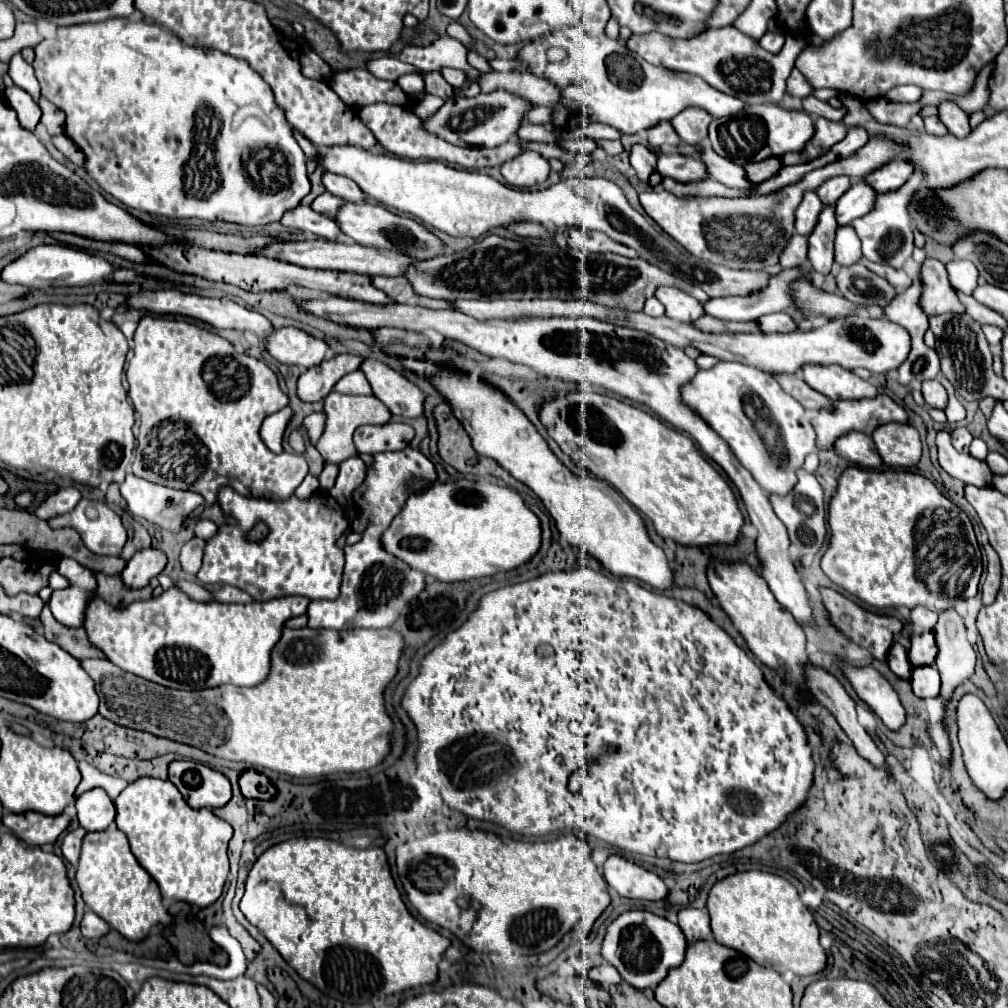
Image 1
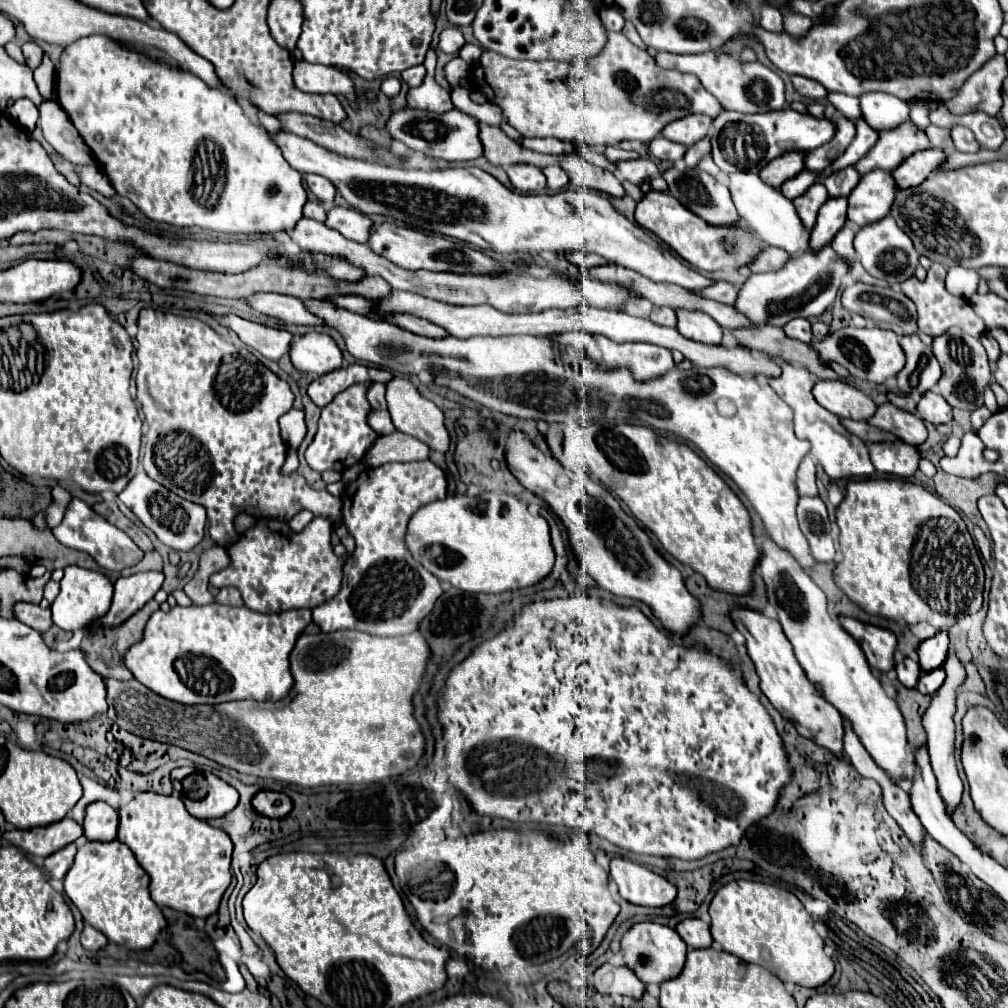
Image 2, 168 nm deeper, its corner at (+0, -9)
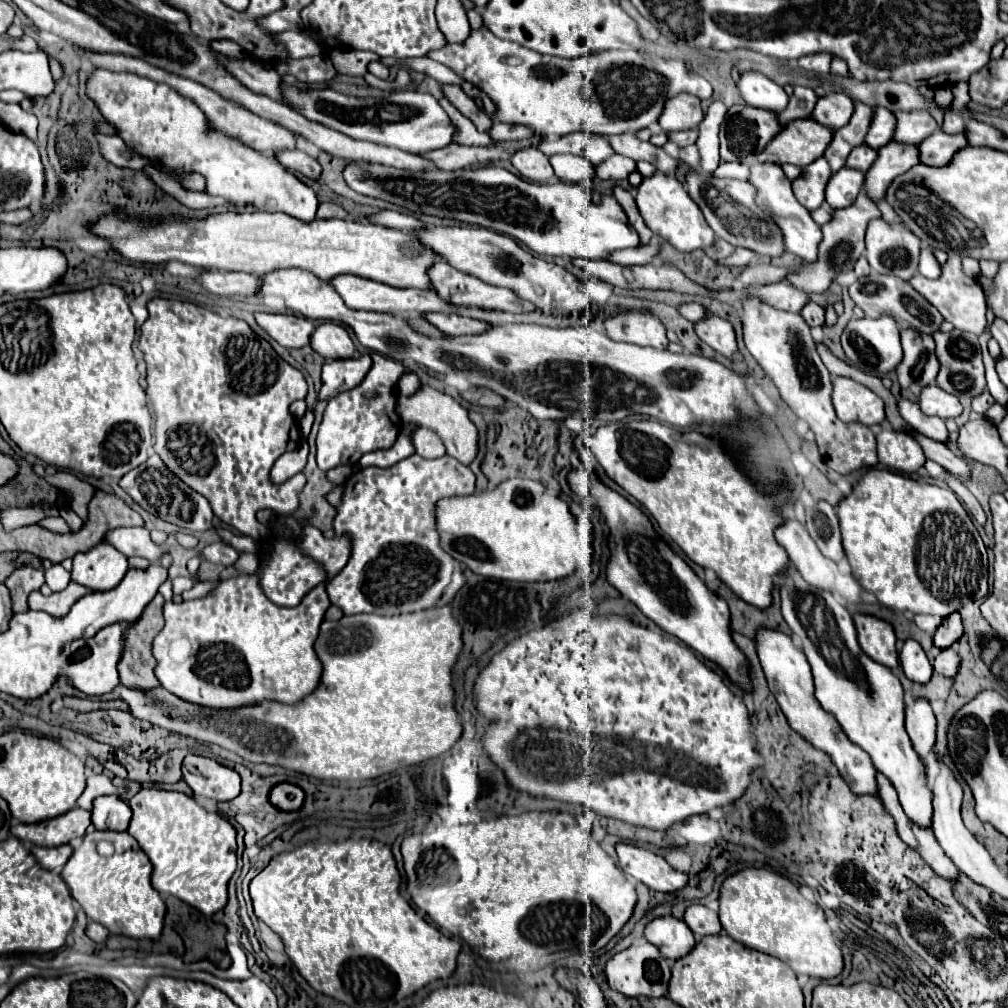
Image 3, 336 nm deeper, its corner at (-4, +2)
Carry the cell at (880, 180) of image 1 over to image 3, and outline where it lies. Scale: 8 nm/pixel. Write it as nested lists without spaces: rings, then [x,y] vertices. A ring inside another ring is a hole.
[[[936,130],[934,134],[930,134],[926,140],[922,140],[918,144],[918,152],[920,152],[920,162],[928,164],[928,166],[946,166],[954,154],[964,148],[968,142],[964,138],[964,134],[954,134],[948,136],[942,130]]]

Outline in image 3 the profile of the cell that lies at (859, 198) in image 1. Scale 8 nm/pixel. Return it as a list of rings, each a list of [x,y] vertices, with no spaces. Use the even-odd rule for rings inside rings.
[[[886,144],[878,150],[878,160],[864,174],[864,194],[872,202],[880,202],[886,198],[886,188],[898,178],[902,172],[910,170],[918,164],[918,148],[904,144]]]

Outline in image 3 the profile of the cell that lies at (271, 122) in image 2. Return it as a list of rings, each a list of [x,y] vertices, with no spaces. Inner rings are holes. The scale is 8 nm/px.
[[[220,40],[220,42],[210,42],[212,44],[212,48],[216,48],[218,52],[222,52],[224,56],[230,56],[232,60],[240,60],[240,58],[244,58],[244,52],[242,52],[242,48],[238,46],[238,44],[232,44],[232,42],[228,42],[228,40]]]

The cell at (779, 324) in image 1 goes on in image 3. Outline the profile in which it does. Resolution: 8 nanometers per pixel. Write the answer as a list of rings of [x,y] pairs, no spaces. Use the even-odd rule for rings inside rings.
[[[808,302],[808,304],[800,310],[800,314],[804,316],[806,324],[810,324],[810,328],[824,324],[824,308],[820,308],[820,306],[814,304],[814,302]]]

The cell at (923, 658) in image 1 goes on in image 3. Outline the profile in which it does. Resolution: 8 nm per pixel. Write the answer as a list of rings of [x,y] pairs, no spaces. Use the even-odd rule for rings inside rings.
[[[954,612],[954,614],[946,616],[944,622],[938,626],[938,630],[934,634],[934,646],[940,650],[950,648],[950,644],[956,642],[960,636],[962,636],[962,620],[960,620],[960,614]]]

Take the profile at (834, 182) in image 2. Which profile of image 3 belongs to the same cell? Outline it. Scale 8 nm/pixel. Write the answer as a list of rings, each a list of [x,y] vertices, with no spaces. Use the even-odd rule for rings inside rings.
[[[862,144],[862,146],[854,148],[854,152],[850,152],[850,156],[846,160],[846,166],[854,168],[854,170],[860,170],[860,172],[868,172],[868,168],[874,164],[876,156],[878,156],[876,150],[872,150],[870,146]]]

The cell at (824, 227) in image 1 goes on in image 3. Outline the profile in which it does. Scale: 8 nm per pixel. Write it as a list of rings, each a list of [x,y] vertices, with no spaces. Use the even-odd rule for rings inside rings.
[[[842,168],[840,172],[832,174],[826,186],[826,202],[830,204],[830,208],[838,210],[850,206],[856,200],[858,192],[862,190],[862,182],[864,182],[864,174],[858,170]]]

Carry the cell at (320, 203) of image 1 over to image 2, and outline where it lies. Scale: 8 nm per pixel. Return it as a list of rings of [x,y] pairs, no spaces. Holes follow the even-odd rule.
[[[330,207],[326,225],[330,229],[336,229],[346,239],[352,239],[356,243],[369,247],[370,233],[372,233],[372,219],[362,215],[360,211],[354,211],[352,207]]]

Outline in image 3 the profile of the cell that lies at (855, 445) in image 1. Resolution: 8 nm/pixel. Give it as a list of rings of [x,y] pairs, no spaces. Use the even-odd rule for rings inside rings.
[[[750,298],[744,302],[742,322],[748,352],[756,358],[762,370],[774,380],[776,388],[780,390],[780,396],[792,408],[792,412],[808,422],[810,430],[816,434],[816,442],[826,466],[838,474],[850,474],[860,468],[876,466],[878,464],[876,438],[872,430],[858,422],[846,424],[838,420],[832,408],[830,372],[826,370],[826,366],[818,356],[814,338],[810,336],[810,326],[802,320],[802,316],[774,310],[762,304],[760,300]]]

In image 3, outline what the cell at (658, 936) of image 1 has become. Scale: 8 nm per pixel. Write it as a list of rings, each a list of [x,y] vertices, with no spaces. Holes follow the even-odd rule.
[[[674,916],[654,918],[644,930],[644,938],[654,944],[666,960],[684,958],[694,948],[694,934],[684,920]]]

